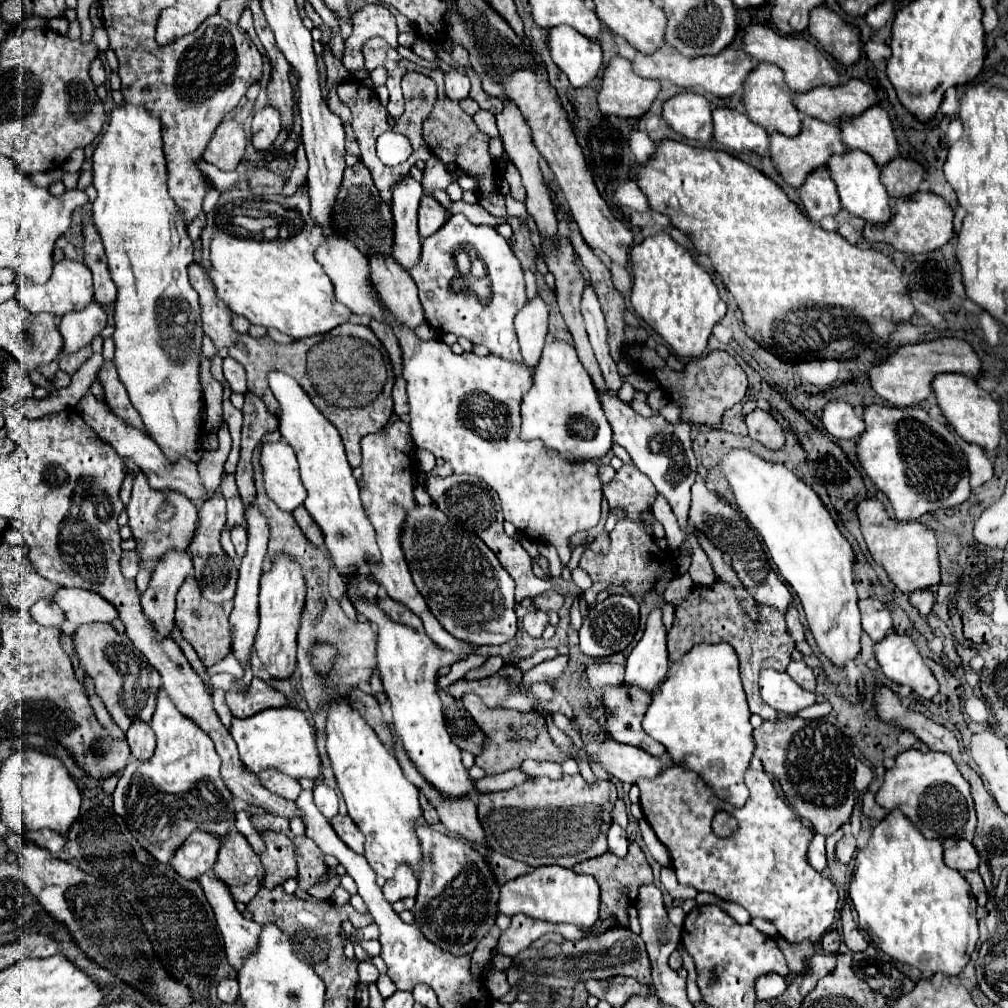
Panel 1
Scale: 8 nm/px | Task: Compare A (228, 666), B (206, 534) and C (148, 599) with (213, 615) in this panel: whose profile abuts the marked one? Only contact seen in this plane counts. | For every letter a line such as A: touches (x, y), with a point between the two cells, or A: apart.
A: touches (220, 661)
B: touches (206, 598)
C: touches (175, 599)

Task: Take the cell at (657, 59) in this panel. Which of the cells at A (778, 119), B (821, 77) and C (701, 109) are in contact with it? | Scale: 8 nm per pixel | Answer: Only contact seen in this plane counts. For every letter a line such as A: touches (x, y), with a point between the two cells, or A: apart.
A: touches (746, 77)
B: touches (749, 55)
C: touches (693, 90)

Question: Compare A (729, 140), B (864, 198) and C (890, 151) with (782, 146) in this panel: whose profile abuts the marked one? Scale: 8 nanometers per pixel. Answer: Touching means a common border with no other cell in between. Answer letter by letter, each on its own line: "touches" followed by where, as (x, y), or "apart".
A: touches (768, 143)
B: touches (834, 154)
C: touches (840, 137)

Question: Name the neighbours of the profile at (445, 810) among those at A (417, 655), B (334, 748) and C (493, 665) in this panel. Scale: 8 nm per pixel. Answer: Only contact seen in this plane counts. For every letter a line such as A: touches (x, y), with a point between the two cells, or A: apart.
A: touches (425, 778)
B: touches (404, 773)
C: apart

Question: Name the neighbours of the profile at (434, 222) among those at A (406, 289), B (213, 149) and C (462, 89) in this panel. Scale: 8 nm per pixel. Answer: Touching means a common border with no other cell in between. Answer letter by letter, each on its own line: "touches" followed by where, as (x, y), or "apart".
A: apart
B: apart
C: apart

